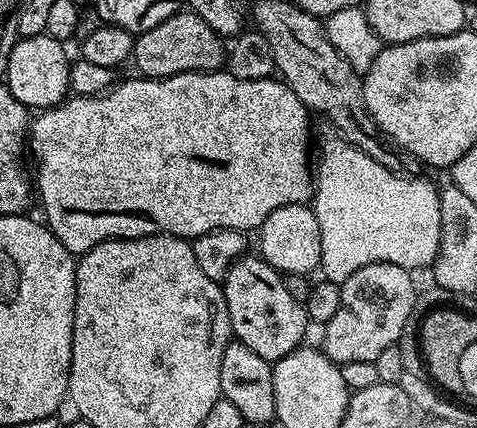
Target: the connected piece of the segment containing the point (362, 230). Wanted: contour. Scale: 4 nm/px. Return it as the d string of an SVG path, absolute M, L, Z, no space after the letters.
M342 138L327 140L323 153L317 156L317 175L313 180L313 207L321 230L321 262L319 268L328 280L348 280L361 266L396 264L408 270L434 264L442 238L439 192L427 180L410 180L399 172L391 172L381 162L369 158Z

